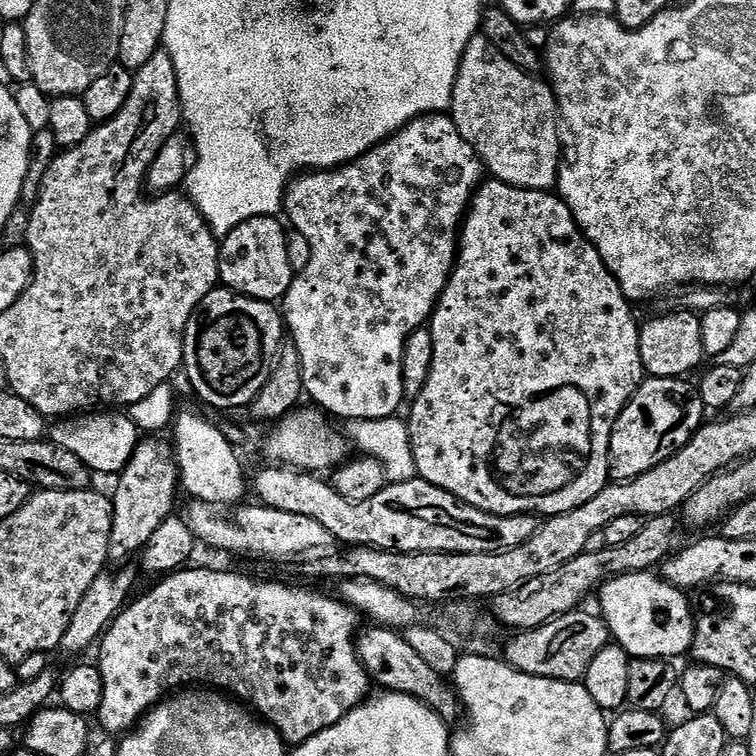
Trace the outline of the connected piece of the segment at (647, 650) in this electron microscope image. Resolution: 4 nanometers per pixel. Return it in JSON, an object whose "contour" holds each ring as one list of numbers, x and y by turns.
{"contour":[[653,571,627,572,605,581,598,590,600,596,600,616,608,627,609,635,626,650,631,659,673,659,672,656,684,655,691,649,693,640,693,622,691,601,681,589,668,584]]}

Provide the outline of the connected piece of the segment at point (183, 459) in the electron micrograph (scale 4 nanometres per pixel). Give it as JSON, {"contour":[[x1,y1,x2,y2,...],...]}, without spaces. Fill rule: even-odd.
{"contour":[[182,411,175,417,172,431,176,438,173,457,177,466,177,477,181,489,186,490,191,499,204,504,231,507,241,503,248,492,247,479,234,452,235,447,225,438,223,429,206,419],[244,496,244,497,243,497]]}

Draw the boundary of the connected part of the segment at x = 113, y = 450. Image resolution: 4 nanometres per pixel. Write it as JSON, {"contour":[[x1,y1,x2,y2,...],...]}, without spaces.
{"contour":[[92,410,87,414,77,414,71,418,61,419,50,428,52,443,62,446,62,450,70,450,82,461,89,473,112,472,119,474,133,454,136,445,142,439,142,433,128,415,115,416,112,410]]}

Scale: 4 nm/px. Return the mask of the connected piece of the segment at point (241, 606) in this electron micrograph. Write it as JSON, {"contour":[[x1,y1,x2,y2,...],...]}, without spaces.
{"contour":[[191,568,163,577,157,583,160,585,150,589,141,600,134,601,135,599,133,599,116,616,99,641,98,667,102,676,102,700,98,719,106,731,127,734,139,725,151,708,155,708,169,694,175,693,185,686,211,686,225,694,231,694,237,701,251,706,271,727,279,732,285,745,295,746,305,744,324,728,337,724,345,714,352,712,369,695,368,673,364,671,362,662,356,653,356,637,362,620,350,605,342,603,335,595,326,596,320,592,311,592,308,588,291,588,288,584,255,584,250,577,239,576,236,572,211,572,208,568]]}

